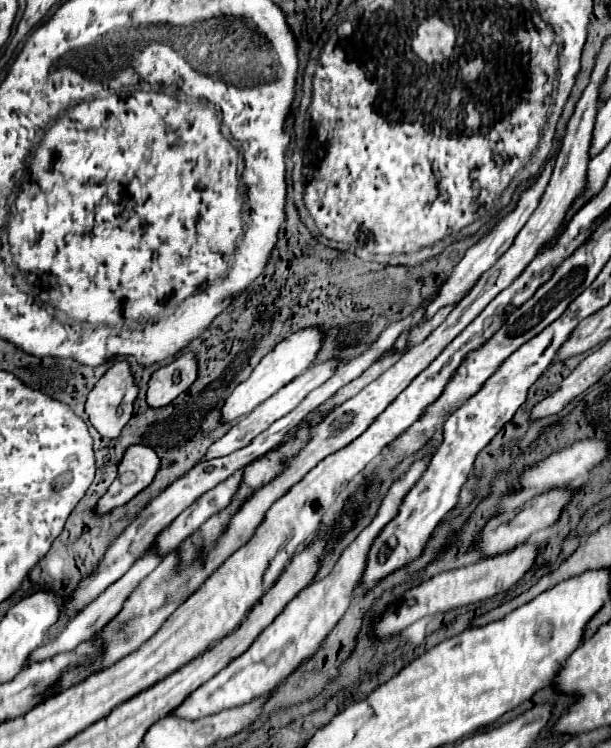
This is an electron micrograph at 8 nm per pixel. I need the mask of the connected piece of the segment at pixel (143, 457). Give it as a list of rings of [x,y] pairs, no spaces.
[[[133,445],[127,449],[119,475],[107,489],[107,493],[97,501],[93,513],[107,515],[113,509],[129,503],[139,491],[143,491],[155,477],[159,469],[159,457],[147,445]]]

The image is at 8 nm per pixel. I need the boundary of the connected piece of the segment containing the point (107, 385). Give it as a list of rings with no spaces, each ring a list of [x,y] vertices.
[[[117,361],[113,367],[107,369],[107,373],[95,383],[95,387],[91,389],[87,401],[85,401],[85,413],[89,415],[91,425],[103,435],[103,437],[117,437],[121,433],[121,429],[127,425],[127,421],[133,415],[133,405],[135,399],[139,395],[139,387],[137,381],[131,373],[131,365],[129,361]]]

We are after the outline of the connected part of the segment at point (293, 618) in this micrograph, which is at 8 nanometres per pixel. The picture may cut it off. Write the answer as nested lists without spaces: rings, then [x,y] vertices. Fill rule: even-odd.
[[[429,457],[417,459],[405,471],[405,475],[401,475],[389,487],[385,499],[379,505],[379,511],[377,511],[375,519],[341,553],[341,557],[335,563],[333,571],[325,579],[309,583],[293,601],[289,601],[285,611],[281,615],[277,615],[277,619],[257,637],[257,641],[241,657],[233,659],[221,673],[217,673],[217,677],[209,679],[205,685],[201,685],[197,691],[193,691],[173,711],[173,715],[195,721],[195,719],[219,713],[221,709],[231,709],[231,707],[237,707],[237,705],[245,705],[251,699],[255,699],[255,697],[259,697],[263,693],[269,693],[275,685],[285,681],[287,675],[293,673],[303,659],[311,657],[319,649],[319,645],[327,637],[327,633],[341,619],[341,615],[347,611],[347,607],[353,603],[353,599],[357,595],[357,589],[361,585],[363,571],[365,571],[365,557],[367,557],[373,541],[377,539],[381,529],[397,515],[397,509],[401,507],[403,497],[421,479],[423,471],[427,469],[427,463],[429,463]]]

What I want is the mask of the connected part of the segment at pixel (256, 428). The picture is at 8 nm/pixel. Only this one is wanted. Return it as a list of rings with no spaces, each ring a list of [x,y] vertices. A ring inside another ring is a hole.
[[[325,361],[325,363],[321,363],[321,365],[317,365],[317,367],[311,367],[311,369],[307,369],[305,373],[301,373],[299,377],[295,377],[289,385],[285,385],[283,389],[279,389],[273,397],[269,397],[267,401],[263,401],[253,413],[249,413],[247,417],[243,417],[241,421],[237,421],[235,425],[233,425],[233,429],[225,435],[225,437],[221,437],[221,439],[217,439],[211,447],[209,447],[209,451],[207,451],[207,455],[205,455],[205,459],[215,459],[215,457],[223,457],[223,455],[229,455],[229,453],[233,453],[233,451],[237,451],[237,449],[241,449],[241,447],[245,447],[245,445],[249,445],[261,431],[265,431],[269,425],[273,425],[277,419],[281,419],[283,415],[287,415],[291,409],[295,409],[305,397],[307,397],[307,393],[311,393],[315,387],[319,387],[319,385],[323,385],[333,373],[335,373],[335,367],[337,367],[337,361]]]

